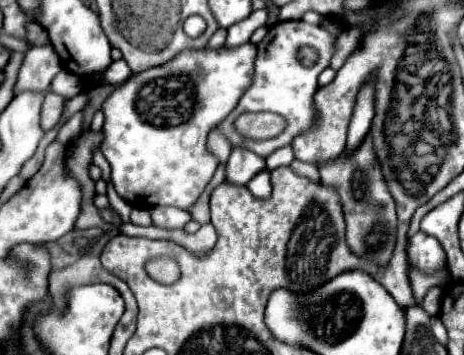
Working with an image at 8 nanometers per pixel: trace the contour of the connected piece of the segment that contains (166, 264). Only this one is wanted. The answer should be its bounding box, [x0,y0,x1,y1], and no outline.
[145,258,180,284]

